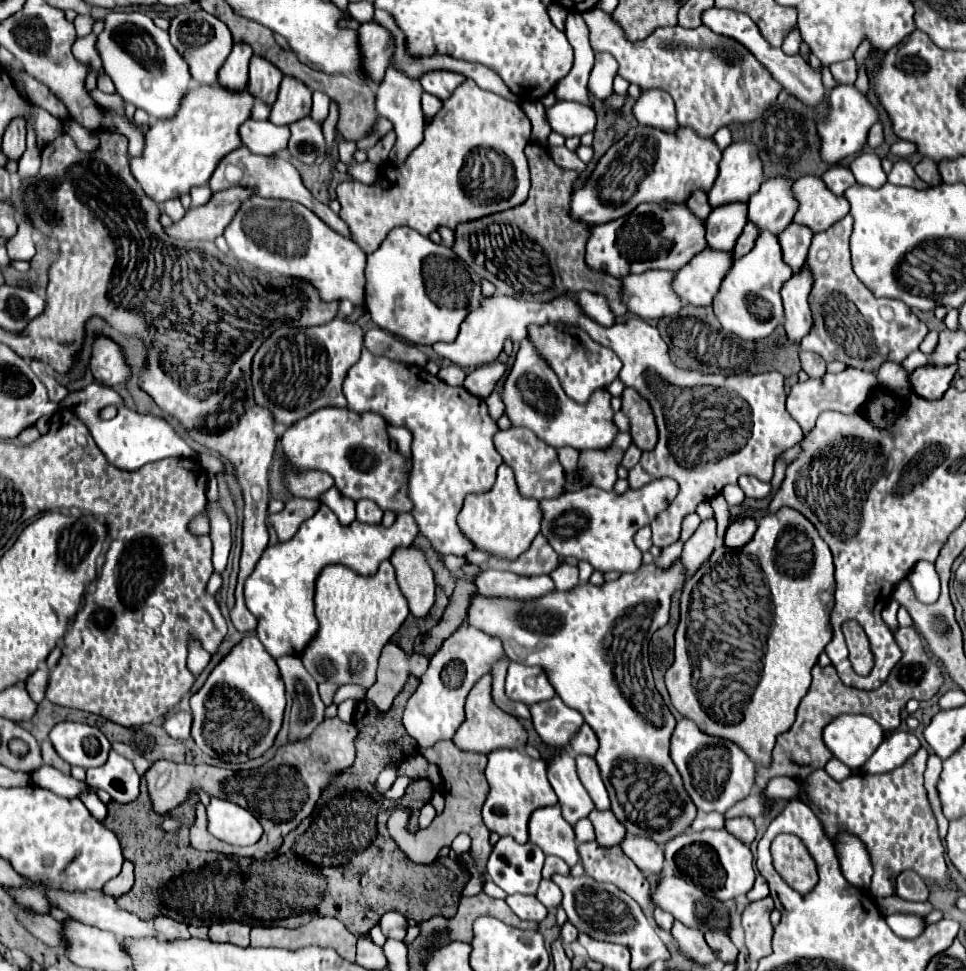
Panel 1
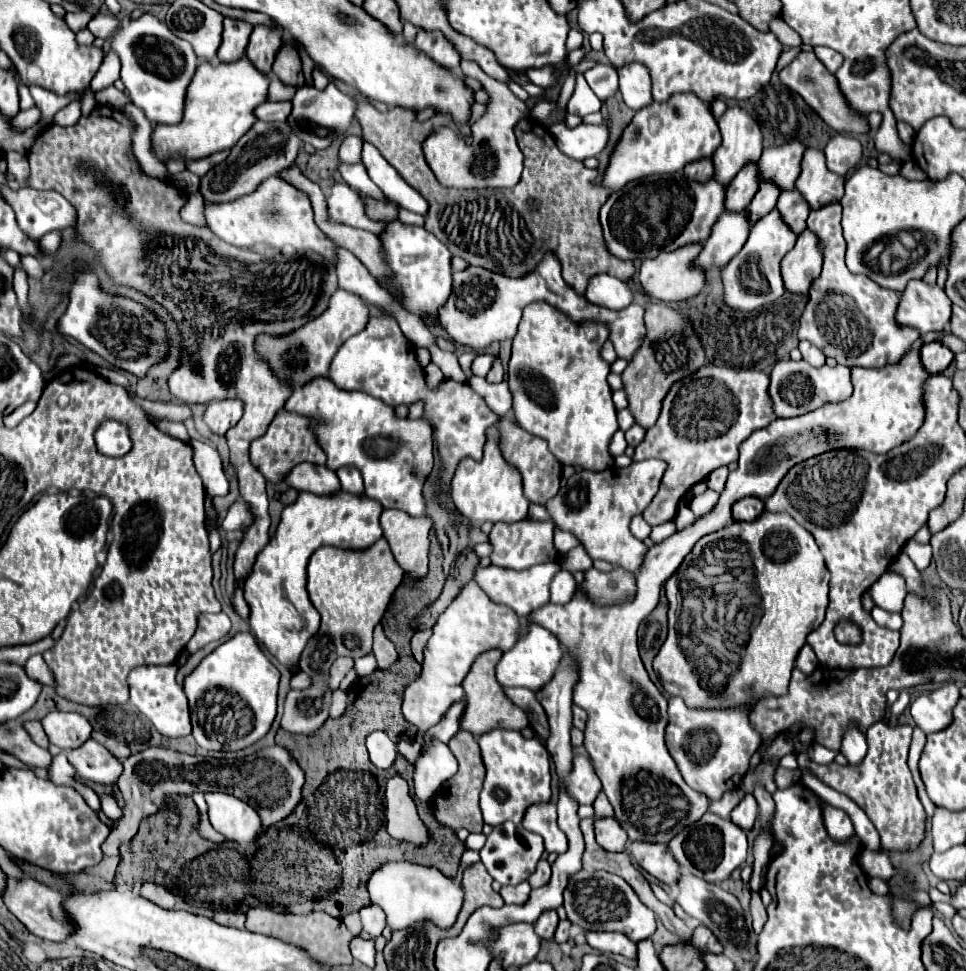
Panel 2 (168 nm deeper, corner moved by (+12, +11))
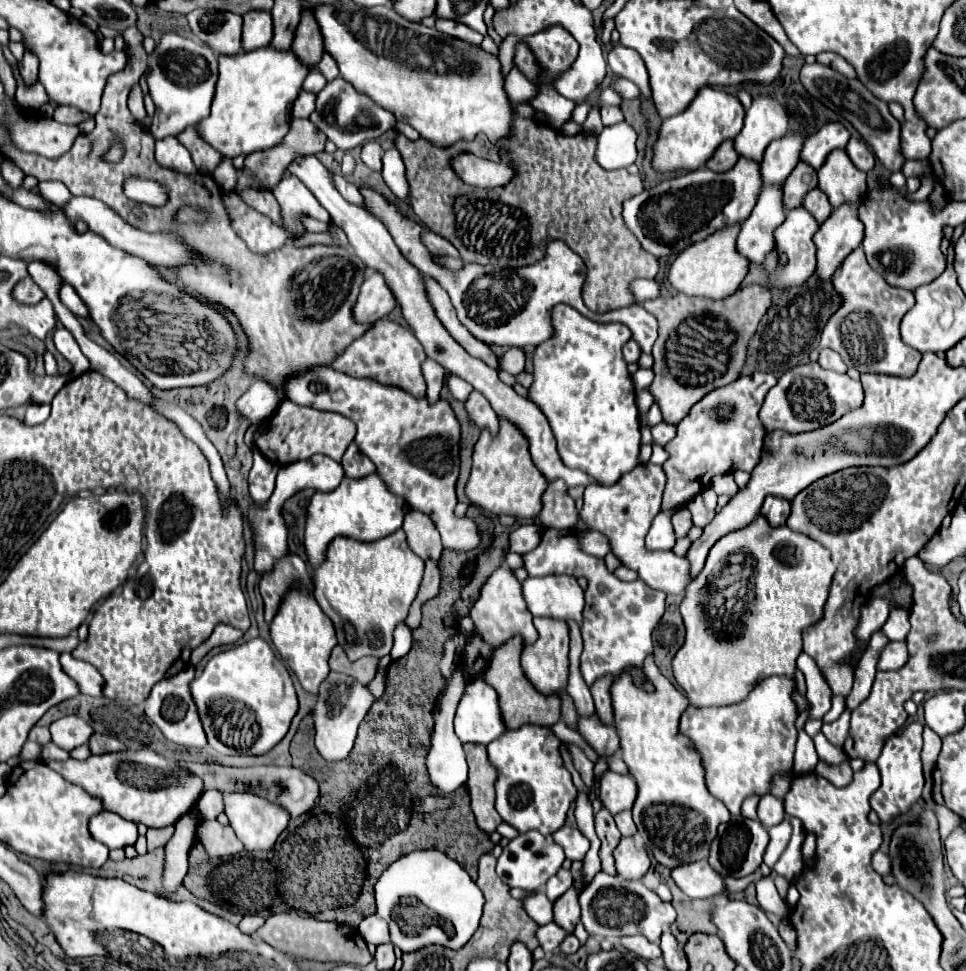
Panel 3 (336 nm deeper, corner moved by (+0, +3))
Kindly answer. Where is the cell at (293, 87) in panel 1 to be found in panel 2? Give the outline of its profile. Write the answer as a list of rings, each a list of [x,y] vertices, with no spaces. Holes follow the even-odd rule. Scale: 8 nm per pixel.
[[[293,40],[283,42],[281,50],[275,56],[273,72],[285,86],[301,88],[305,84],[303,74],[301,74],[301,60],[299,60],[299,54],[297,54],[297,48],[295,48]]]

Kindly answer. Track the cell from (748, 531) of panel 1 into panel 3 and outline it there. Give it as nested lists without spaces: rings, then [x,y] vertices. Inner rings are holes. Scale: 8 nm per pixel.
[[[767,496],[761,508],[761,514],[771,522],[771,526],[781,526],[791,514],[791,502],[777,498],[777,496]]]

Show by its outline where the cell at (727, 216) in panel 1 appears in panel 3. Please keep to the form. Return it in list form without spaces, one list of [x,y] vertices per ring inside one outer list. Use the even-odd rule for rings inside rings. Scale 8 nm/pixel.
[[[795,132],[795,134],[785,134],[783,138],[773,140],[767,146],[765,156],[761,160],[761,176],[763,176],[765,186],[787,180],[787,176],[799,162],[799,152],[803,150],[803,140],[805,140],[805,136]]]

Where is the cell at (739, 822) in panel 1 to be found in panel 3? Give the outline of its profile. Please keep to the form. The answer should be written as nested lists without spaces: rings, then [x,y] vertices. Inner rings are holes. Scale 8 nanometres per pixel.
[[[765,794],[759,800],[759,808],[757,808],[759,820],[765,824],[765,828],[771,828],[779,822],[783,822],[785,818],[785,808],[783,808],[783,798],[777,798],[773,794]]]

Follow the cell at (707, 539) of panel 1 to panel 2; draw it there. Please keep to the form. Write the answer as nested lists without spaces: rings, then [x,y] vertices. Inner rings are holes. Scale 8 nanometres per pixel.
[[[705,490],[703,494],[693,496],[693,500],[689,502],[689,508],[693,510],[693,514],[697,518],[701,518],[701,516],[709,514],[717,506],[717,502],[719,502],[719,494],[713,492],[713,490]]]

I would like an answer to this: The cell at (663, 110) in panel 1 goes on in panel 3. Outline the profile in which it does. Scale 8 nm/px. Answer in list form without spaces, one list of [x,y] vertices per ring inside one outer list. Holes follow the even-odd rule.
[[[613,44],[607,54],[607,62],[609,62],[609,68],[613,70],[615,76],[635,82],[641,88],[641,94],[645,98],[651,96],[649,74],[647,74],[645,62],[641,60],[641,56],[635,50],[631,50],[623,44]]]

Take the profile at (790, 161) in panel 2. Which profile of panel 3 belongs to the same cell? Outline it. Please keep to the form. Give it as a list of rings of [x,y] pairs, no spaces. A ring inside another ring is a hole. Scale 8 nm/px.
[[[827,122],[805,140],[805,146],[801,150],[801,160],[819,170],[827,154],[835,148],[845,148],[849,138],[851,132],[845,126],[841,126],[839,122]]]

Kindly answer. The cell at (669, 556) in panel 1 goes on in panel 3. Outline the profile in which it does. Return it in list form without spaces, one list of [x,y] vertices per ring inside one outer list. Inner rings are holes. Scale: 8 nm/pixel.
[[[701,494],[695,496],[695,500],[689,500],[687,508],[689,508],[691,516],[693,516],[693,524],[695,524],[695,526],[701,526],[701,528],[707,526],[707,524],[713,520],[713,516],[715,516],[715,512],[709,512],[709,510],[705,508]]]

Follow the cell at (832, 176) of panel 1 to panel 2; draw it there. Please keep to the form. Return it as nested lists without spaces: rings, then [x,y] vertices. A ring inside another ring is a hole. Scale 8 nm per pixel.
[[[837,134],[825,146],[827,168],[839,176],[845,176],[861,160],[861,144],[855,136]]]

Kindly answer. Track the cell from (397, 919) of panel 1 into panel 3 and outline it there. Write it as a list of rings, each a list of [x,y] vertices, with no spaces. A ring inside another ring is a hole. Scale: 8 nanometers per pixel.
[[[377,914],[367,916],[361,924],[359,924],[359,934],[363,936],[363,940],[369,946],[379,946],[389,942],[389,928],[387,922],[383,918],[379,918]]]

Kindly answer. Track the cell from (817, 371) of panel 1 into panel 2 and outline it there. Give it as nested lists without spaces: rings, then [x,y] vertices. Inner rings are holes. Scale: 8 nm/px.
[[[803,340],[803,342],[799,342],[799,350],[801,350],[801,354],[803,354],[803,360],[807,360],[811,366],[823,366],[825,364],[825,356],[823,356],[823,352],[819,350],[819,348],[815,348],[811,342],[807,342],[807,340]]]

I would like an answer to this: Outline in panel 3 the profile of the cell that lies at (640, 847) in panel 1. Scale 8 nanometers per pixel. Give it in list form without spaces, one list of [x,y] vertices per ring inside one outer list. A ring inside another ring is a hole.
[[[707,860],[683,864],[675,870],[671,870],[671,876],[689,898],[705,900],[705,898],[725,894],[725,890],[727,890],[725,878],[719,876],[719,872],[715,872],[711,868],[711,864],[707,864]]]

